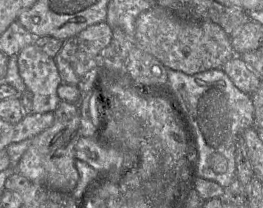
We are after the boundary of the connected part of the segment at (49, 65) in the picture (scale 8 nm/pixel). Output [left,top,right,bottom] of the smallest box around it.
[17,43,62,113]

